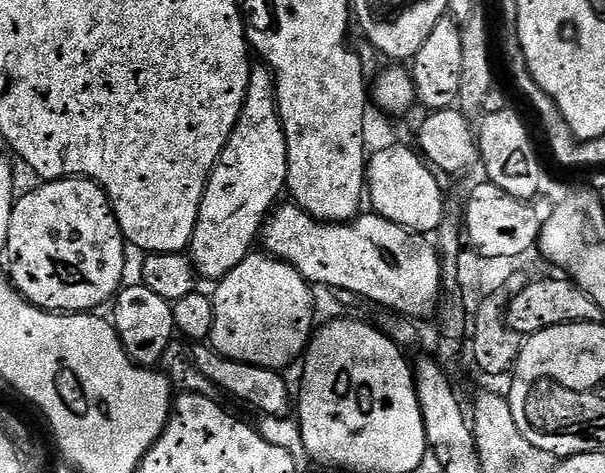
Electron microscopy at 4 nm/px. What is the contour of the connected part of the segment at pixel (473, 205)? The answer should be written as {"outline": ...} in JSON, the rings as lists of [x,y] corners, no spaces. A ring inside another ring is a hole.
{"outline":[[[482,182],[475,185],[473,193],[467,196],[467,211],[464,213],[468,247],[488,259],[514,257],[523,250],[538,247],[543,216],[533,207],[530,201],[511,198],[511,194],[499,190],[494,184]]]}

